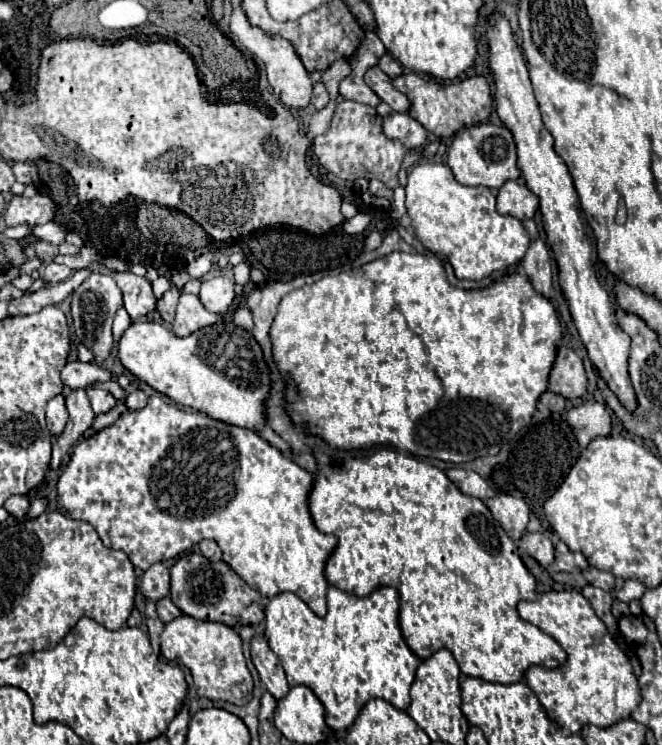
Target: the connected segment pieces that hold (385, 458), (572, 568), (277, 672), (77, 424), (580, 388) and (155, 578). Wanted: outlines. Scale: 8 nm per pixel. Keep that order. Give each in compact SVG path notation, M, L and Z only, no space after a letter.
M313 446L313 456L315 456L315 462L317 462L317 474L313 476L313 486L311 486L311 492L309 492L309 512L311 512L311 518L313 518L315 526L321 532L333 534L339 540L337 546L335 546L335 550L333 550L333 554L329 556L329 560L325 564L325 578L329 580L329 584L333 584L333 586L337 586L337 588L341 588L341 590L345 590L349 594L355 592L357 596L365 596L371 590L379 588L379 586L393 586L399 592L399 598L401 598L399 624L401 624L403 638L405 638L407 646L421 660L429 658L433 652L437 652L441 648L447 648L455 656L455 660L457 660L457 664L459 664L459 668L461 668L461 672L465 676L481 678L481 680L493 682L493 684L513 684L513 682L519 682L529 666L559 668L565 662L563 648L549 634L545 634L537 626L533 626L533 624L529 624L529 622L525 622L525 620L519 618L519 614L517 614L517 602L519 600L535 600L535 578L525 568L525 564L521 562L521 558L517 554L515 542L495 522L491 510L487 508L487 504L483 500L463 494L439 468L435 468L431 464L425 464L421 460L415 460L413 456L399 454L397 450L391 450L391 448L381 448L381 450L373 452L371 456L351 458L343 466L335 466L329 460L329 456L319 446Z
M565 542L555 544L555 562L547 568L549 572L583 572L589 568L587 558L581 552L571 552Z
M253 636L251 640L251 658L253 664L261 676L261 682L265 684L265 688L279 700L289 692L289 682L285 678L283 666L279 662L279 658L273 654L273 650L269 648L267 640L263 636Z
M71 390L71 394L65 398L65 406L67 406L67 412L69 412L69 422L67 422L63 434L57 438L61 452L53 454L53 460L51 460L51 466L49 466L49 472L47 472L47 480L51 476L57 476L59 464L65 460L67 450L79 440L79 436L85 430L89 430L89 426L95 418L85 390Z
M559 344L557 360L549 376L549 390L567 400L579 400L587 394L587 374L583 362L569 344Z
M161 562L151 564L141 578L141 592L145 598L157 602L169 594L169 568Z

